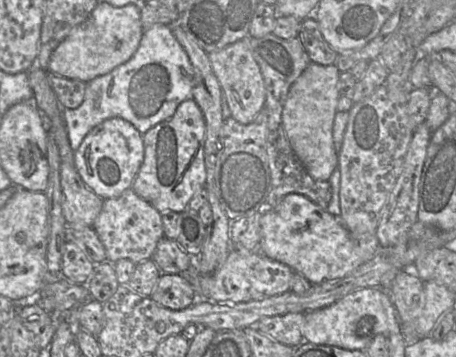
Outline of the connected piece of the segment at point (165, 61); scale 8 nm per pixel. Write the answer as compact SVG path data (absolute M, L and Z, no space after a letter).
M164 24L153 25L144 31L139 47L129 61L108 74L86 82L84 99L78 107L62 108L71 148L75 151L93 127L112 117L128 120L141 134L144 134L156 124L171 118L181 102L192 98L193 83L193 66L171 27Z

